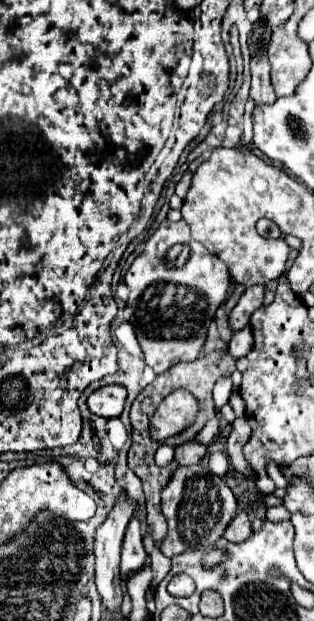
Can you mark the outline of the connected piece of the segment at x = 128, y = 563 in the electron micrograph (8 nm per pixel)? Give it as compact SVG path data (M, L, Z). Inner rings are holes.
M137 516L131 518L125 538L123 538L123 552L121 552L121 582L127 582L127 574L143 566L147 558L143 540L141 540L141 520Z

